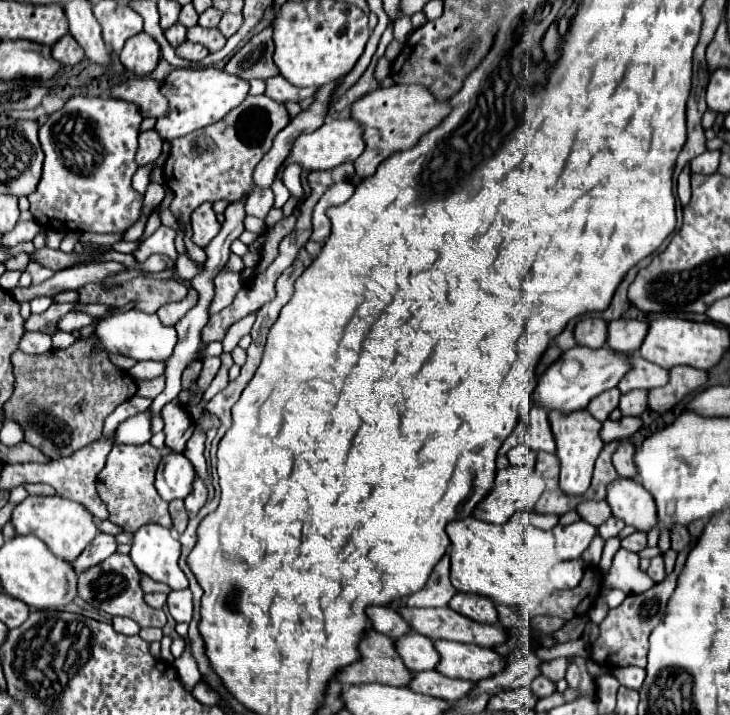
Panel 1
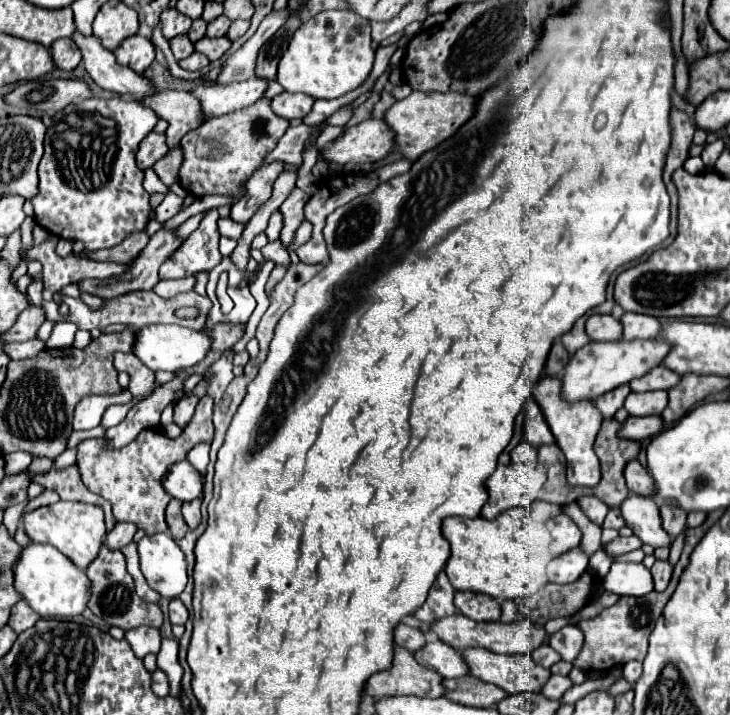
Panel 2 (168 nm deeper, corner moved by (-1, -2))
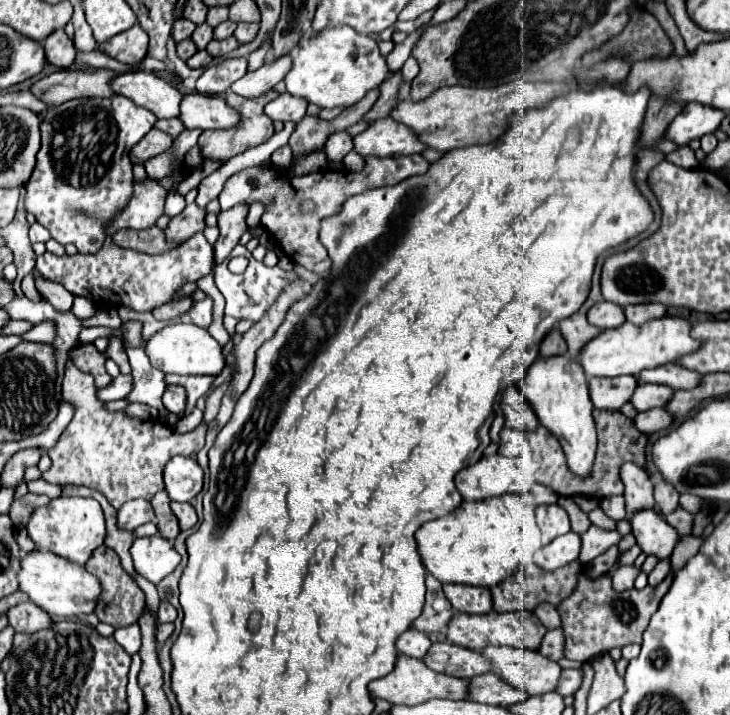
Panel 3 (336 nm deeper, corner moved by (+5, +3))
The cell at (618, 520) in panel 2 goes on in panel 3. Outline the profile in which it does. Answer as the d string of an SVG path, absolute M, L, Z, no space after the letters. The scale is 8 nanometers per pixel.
M610 496L610 498L600 500L600 508L602 508L604 514L610 516L612 520L622 520L622 518L626 518L624 498L622 498L622 496Z

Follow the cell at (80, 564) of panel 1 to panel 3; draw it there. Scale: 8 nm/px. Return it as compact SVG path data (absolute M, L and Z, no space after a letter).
M130 500L118 510L118 528L122 528L122 530L134 532L140 524L144 524L148 520L150 522L154 520L154 510L152 510L150 502Z

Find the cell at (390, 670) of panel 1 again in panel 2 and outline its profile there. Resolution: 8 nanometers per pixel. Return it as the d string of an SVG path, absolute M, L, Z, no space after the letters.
M394 647L394 663L388 671L376 673L368 679L366 695L374 699L416 695L416 697L444 697L442 675L422 667L410 651L404 647Z

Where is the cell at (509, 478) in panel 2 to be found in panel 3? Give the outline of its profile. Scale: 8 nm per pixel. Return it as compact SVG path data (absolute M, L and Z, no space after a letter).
M500 454L482 456L474 466L468 466L456 474L456 484L464 500L472 500L472 502L502 496L502 494L524 494L536 482L534 478L536 470L538 464L530 456L518 456L518 458L506 458Z

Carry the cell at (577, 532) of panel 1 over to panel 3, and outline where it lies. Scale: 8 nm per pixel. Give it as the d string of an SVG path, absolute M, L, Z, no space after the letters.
M558 504L538 506L538 510L536 510L536 522L538 522L540 530L542 530L542 544L548 544L556 536L570 532L568 514Z

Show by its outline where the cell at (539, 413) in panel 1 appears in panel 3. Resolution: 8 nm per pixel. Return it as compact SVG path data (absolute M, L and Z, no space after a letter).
M510 386L502 398L502 410L506 414L506 428L516 428L522 432L532 432L538 428L538 418L526 400L526 396L516 388Z

